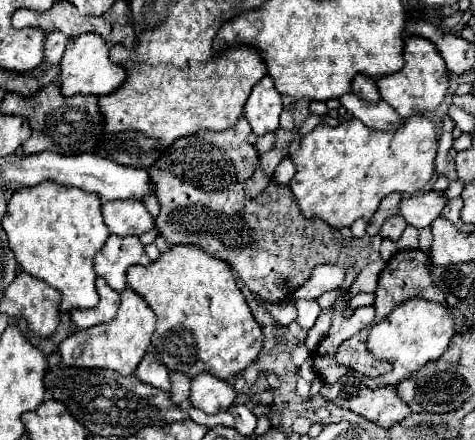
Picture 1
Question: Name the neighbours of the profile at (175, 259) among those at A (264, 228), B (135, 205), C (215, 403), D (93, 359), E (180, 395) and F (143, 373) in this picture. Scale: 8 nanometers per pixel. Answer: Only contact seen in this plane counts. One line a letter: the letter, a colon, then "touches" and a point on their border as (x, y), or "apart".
A: touches (209, 253)
B: apart
C: touches (210, 374)
D: touches (150, 308)
E: touches (182, 372)
F: touches (160, 360)

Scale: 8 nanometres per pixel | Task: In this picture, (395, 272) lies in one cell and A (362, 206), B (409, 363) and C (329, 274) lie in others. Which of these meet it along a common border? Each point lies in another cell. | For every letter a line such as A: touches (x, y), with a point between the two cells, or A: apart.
A: apart
B: touches (407, 300)
C: apart

